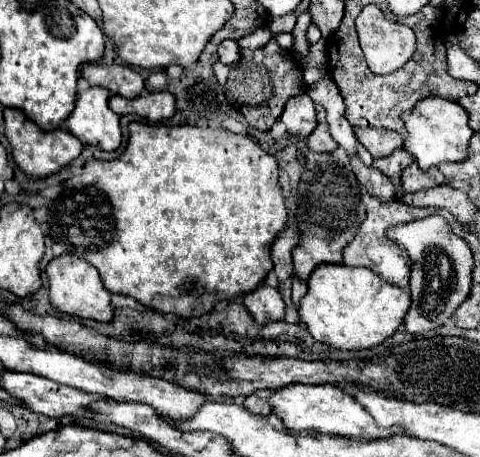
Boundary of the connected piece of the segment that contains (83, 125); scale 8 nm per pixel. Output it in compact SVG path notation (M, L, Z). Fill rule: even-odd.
M91 87L79 95L73 113L65 121L75 137L103 151L115 151L121 145L119 117L107 105L109 95L107 89Z

